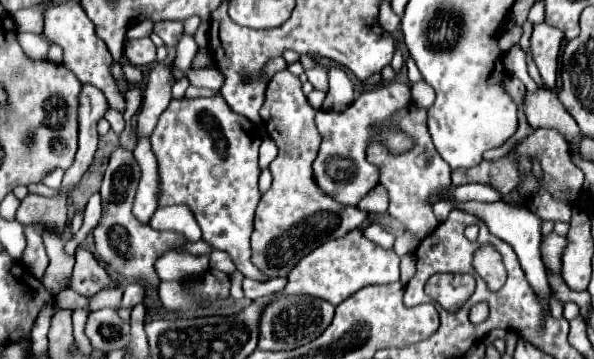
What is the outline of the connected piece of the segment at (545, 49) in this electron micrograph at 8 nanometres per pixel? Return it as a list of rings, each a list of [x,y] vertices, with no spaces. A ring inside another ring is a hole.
[[[542,22],[534,26],[532,32],[532,56],[542,74],[546,88],[556,86],[556,72],[558,72],[558,52],[564,40],[564,32],[558,28]]]

